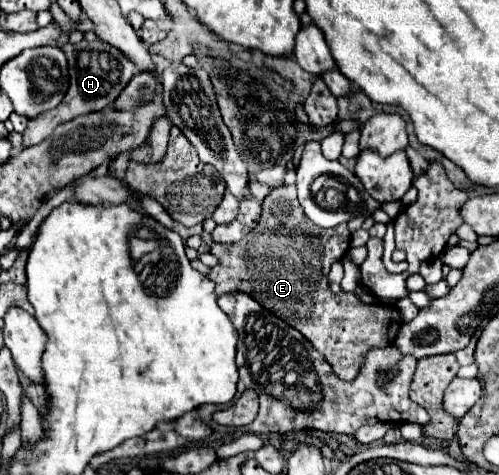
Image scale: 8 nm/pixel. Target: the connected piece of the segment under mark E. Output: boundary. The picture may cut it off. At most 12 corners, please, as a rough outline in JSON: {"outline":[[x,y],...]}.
{"outline":[[296,186],[212,244],[218,296],[244,292],[340,380],[394,342],[394,306],[328,288],[350,230],[312,224]]}

